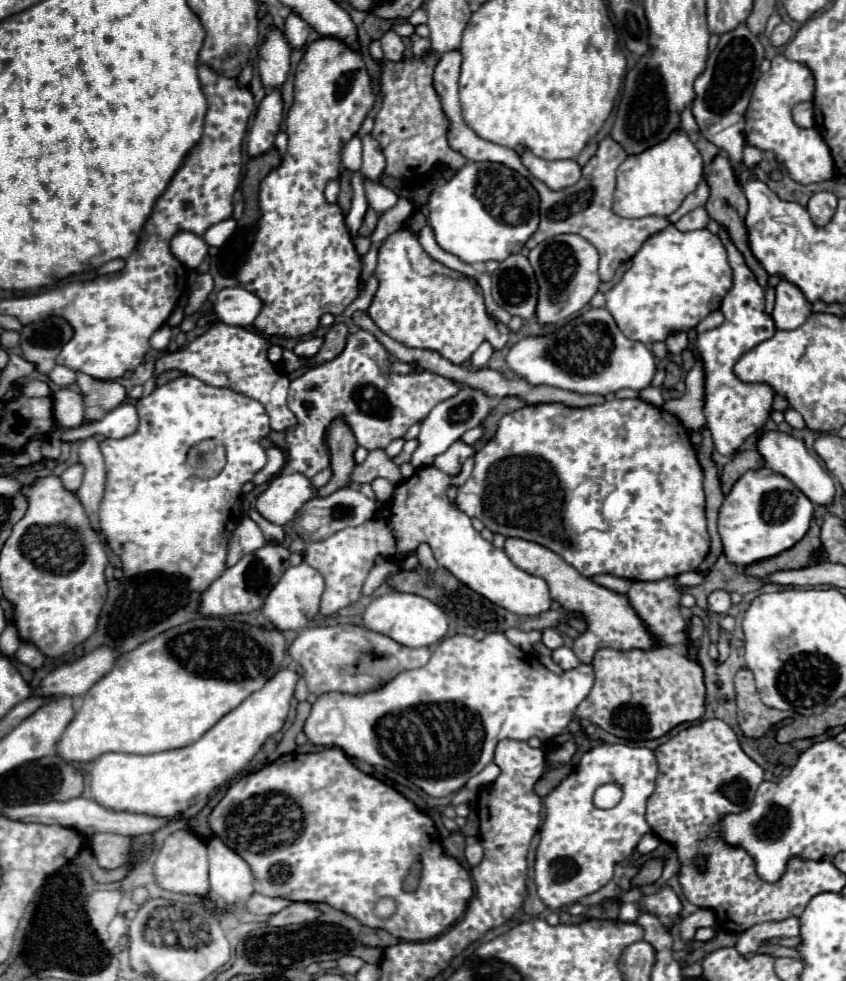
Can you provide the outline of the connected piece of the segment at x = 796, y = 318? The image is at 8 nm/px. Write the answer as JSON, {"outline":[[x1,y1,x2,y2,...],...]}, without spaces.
{"outline":[[780,281,776,287,776,307,772,311,776,329,798,329,810,313,812,303,804,297,804,293,794,283]]}

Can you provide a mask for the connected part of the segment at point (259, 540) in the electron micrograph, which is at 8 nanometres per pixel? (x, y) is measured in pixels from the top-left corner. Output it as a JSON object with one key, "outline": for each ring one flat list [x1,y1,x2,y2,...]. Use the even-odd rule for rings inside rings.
{"outline":[[244,517,240,521,240,525,234,529,234,535,228,543,228,559,226,559,226,565,232,567,236,565,244,555,264,547,266,541,264,541,264,535,260,531,260,527,250,519,250,517]]}

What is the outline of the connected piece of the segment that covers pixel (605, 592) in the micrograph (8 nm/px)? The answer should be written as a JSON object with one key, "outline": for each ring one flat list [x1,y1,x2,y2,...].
{"outline":[[508,537,506,543,504,543,504,551,516,567,520,567,520,569,524,569,524,571,528,571,536,577,542,577,550,587,552,599,558,601,564,609,584,613,588,629,586,629,586,633,582,633,574,641,574,647,572,647,580,663,592,663,594,653,602,647,620,649,620,651,654,647,654,639,646,633,644,623,636,617,636,611,630,607,626,595,614,593,614,591,582,577,558,553,552,553,550,549,546,549,542,545,536,545,532,541,524,541,524,539,518,539,518,537]]}

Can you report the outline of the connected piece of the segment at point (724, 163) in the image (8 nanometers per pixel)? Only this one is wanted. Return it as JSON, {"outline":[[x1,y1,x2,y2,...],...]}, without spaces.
{"outline":[[718,155,712,165,710,165,712,173,708,173,708,185,710,185,710,199,706,203,706,211,710,215,710,219,714,219,718,225,724,225,728,227,728,233,732,237,732,241,736,241,736,247,744,253,744,259,748,261,748,267,756,273,756,279,760,281,760,285,766,289,768,285,768,273,764,271,764,267,758,263,758,259,752,255,750,251,750,245,748,245,748,231,746,231,746,225,744,225,744,217,746,217,746,211,748,211,748,199,744,195,744,189,738,181,738,177,734,175,734,169,730,165,730,159,726,155]]}

